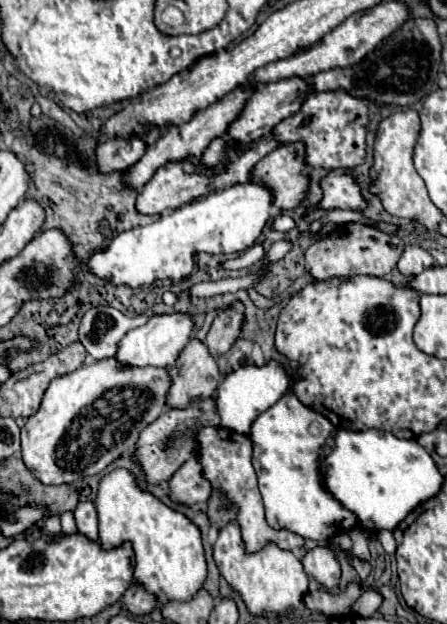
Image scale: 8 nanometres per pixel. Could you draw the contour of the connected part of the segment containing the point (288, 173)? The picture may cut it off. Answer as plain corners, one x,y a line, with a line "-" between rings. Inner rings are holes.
285,143
261,159
253,175
273,191
273,205
287,211
305,199
311,183
305,167
305,143

